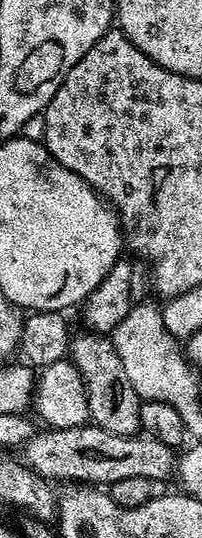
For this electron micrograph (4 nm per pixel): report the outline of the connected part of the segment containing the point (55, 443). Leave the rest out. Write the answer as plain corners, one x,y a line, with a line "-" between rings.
94,426
81,428
52,428
41,430
28,444
22,445
21,459
32,472
42,476
48,482
86,482
91,486
109,486
113,482
121,482
121,478
145,478
152,482
172,479
177,468
176,449
165,446
165,442
157,442
142,434
122,436
111,434
107,430

